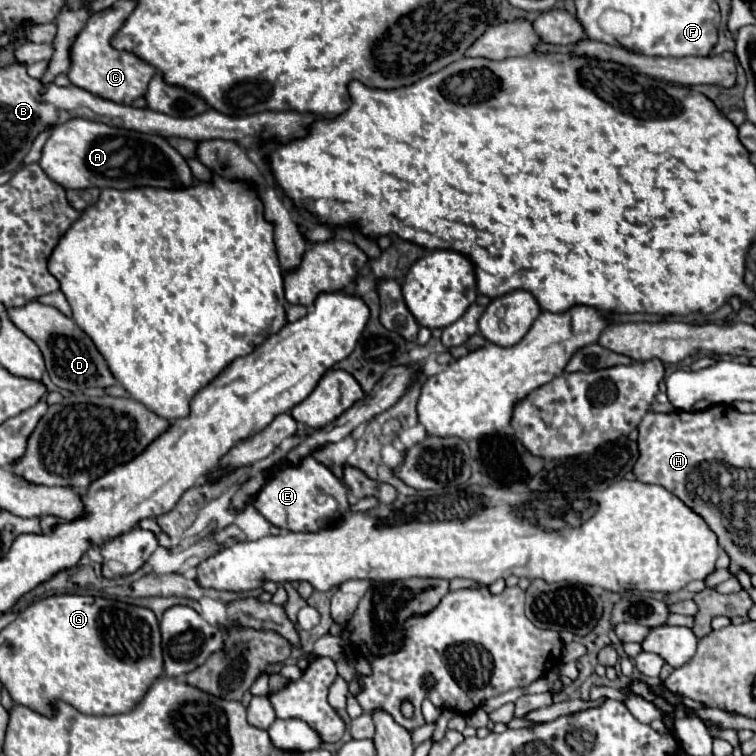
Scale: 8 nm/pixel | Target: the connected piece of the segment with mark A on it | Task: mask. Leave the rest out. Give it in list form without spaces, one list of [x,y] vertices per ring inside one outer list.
[[[72,118],[54,128],[52,136],[42,148],[42,170],[64,188],[182,188],[192,186],[192,176],[186,160],[162,138],[154,134],[142,134],[122,128],[112,128],[102,122],[90,122],[86,118]]]

